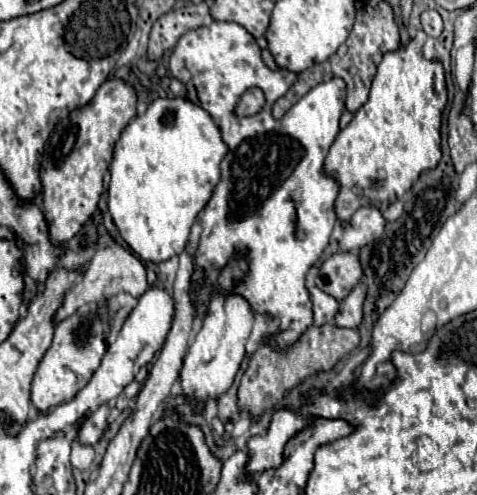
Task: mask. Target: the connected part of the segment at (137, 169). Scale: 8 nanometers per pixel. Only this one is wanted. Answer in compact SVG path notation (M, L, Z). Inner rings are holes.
M158 98L142 116L136 116L114 144L108 184L108 212L118 226L124 242L142 258L150 262L164 262L178 256L188 242L190 228L198 212L212 196L220 180L220 160L228 152L218 126L212 116L186 98Z

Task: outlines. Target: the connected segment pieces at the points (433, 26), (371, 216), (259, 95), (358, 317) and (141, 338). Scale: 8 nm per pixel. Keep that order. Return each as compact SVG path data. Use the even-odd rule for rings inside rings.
M424 10L420 14L420 22L422 22L422 30L432 36L432 38L438 38L442 34L442 18L436 10Z
M360 208L354 216L344 224L344 238L340 240L340 248L344 252L358 250L372 240L376 240L384 232L386 220L376 208Z
M258 87L251 88L240 98L236 114L238 116L254 116L254 114L258 114L262 110L264 104L265 97L262 90Z
M360 282L350 296L340 304L340 310L334 318L334 322L342 328L358 328L358 324L362 322L362 308L364 308L364 300L366 300L366 292L368 286L364 282Z
M158 282L150 284L148 290L140 296L134 310L130 312L130 316L124 322L114 344L108 346L108 352L104 354L100 368L94 372L90 384L86 386L86 418L100 404L112 402L124 390L124 386L128 386L134 380L140 366L152 362L152 358L160 352L160 348L164 346L164 340L170 332L174 310L176 310L176 302L174 302L174 296L166 290L166 286L158 284Z

